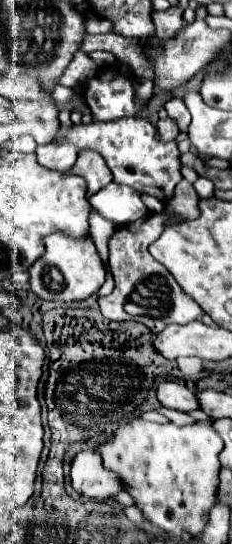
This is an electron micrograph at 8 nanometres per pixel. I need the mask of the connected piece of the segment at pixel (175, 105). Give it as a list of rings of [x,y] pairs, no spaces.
[[[172,98],[172,100],[168,100],[164,108],[166,108],[166,112],[168,112],[170,118],[178,120],[180,130],[188,130],[188,124],[190,124],[190,112],[188,112],[188,108],[184,106],[182,98]]]

